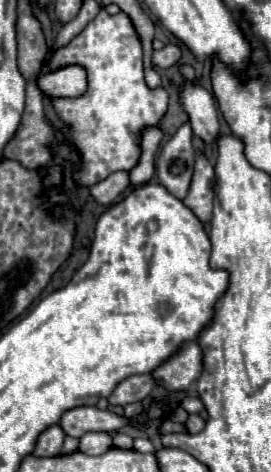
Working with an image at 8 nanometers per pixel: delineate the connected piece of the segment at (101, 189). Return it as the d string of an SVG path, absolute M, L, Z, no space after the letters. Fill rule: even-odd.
M114 172L112 176L108 176L108 180L94 184L90 188L90 194L98 204L106 206L106 204L112 204L128 186L130 186L128 184L128 172Z

